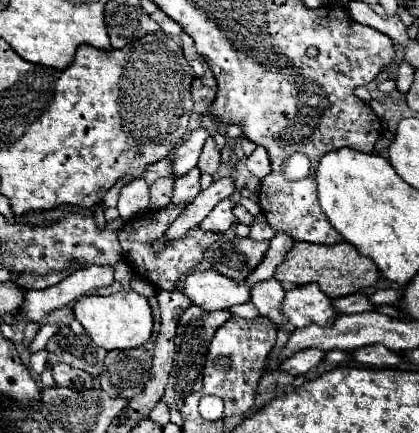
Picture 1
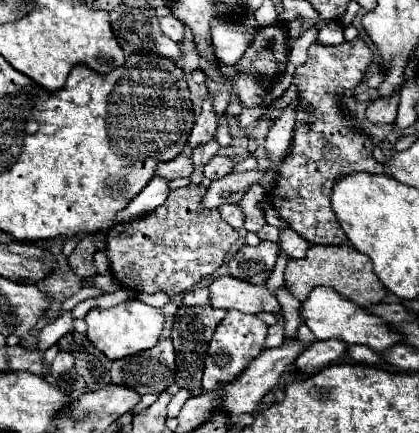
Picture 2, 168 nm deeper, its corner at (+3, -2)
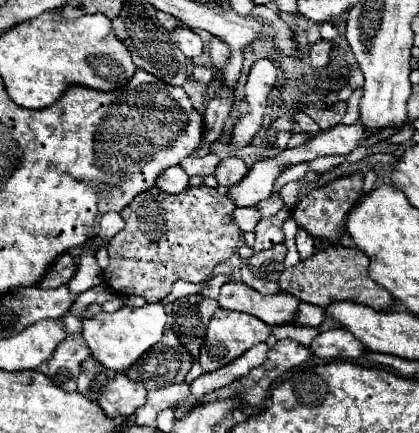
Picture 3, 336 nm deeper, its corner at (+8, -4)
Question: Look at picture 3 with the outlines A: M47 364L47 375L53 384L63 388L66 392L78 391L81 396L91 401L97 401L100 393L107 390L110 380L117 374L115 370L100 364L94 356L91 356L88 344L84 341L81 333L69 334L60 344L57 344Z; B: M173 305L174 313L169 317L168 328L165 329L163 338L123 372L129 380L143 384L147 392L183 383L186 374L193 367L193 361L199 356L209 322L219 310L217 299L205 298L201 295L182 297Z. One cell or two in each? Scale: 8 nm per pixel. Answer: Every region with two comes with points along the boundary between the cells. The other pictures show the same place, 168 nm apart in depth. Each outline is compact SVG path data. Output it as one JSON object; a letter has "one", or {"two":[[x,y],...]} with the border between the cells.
{"A":{"two":[[90,354],[80,364],[80,371],[76,380],[77,390]]},"B":{"two":[[168,328],[175,333],[179,343],[193,360]]}}

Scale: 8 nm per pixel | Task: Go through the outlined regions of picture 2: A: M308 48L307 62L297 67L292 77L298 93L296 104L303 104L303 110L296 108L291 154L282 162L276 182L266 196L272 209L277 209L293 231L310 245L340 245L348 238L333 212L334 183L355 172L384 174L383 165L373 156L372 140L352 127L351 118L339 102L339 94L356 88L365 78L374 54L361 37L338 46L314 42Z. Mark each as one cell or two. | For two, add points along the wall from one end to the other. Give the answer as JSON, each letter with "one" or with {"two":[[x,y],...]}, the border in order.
{"A":"one"}

